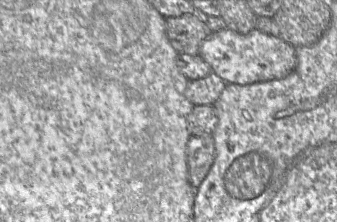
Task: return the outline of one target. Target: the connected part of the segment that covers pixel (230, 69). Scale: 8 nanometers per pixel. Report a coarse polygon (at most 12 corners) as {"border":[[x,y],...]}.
{"border":[[258,29],[212,32],[199,56],[225,83],[282,78],[295,47]]}

